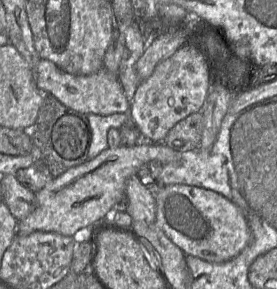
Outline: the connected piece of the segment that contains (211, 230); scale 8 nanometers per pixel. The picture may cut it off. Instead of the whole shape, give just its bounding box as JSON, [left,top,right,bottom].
[155,185,251,263]

